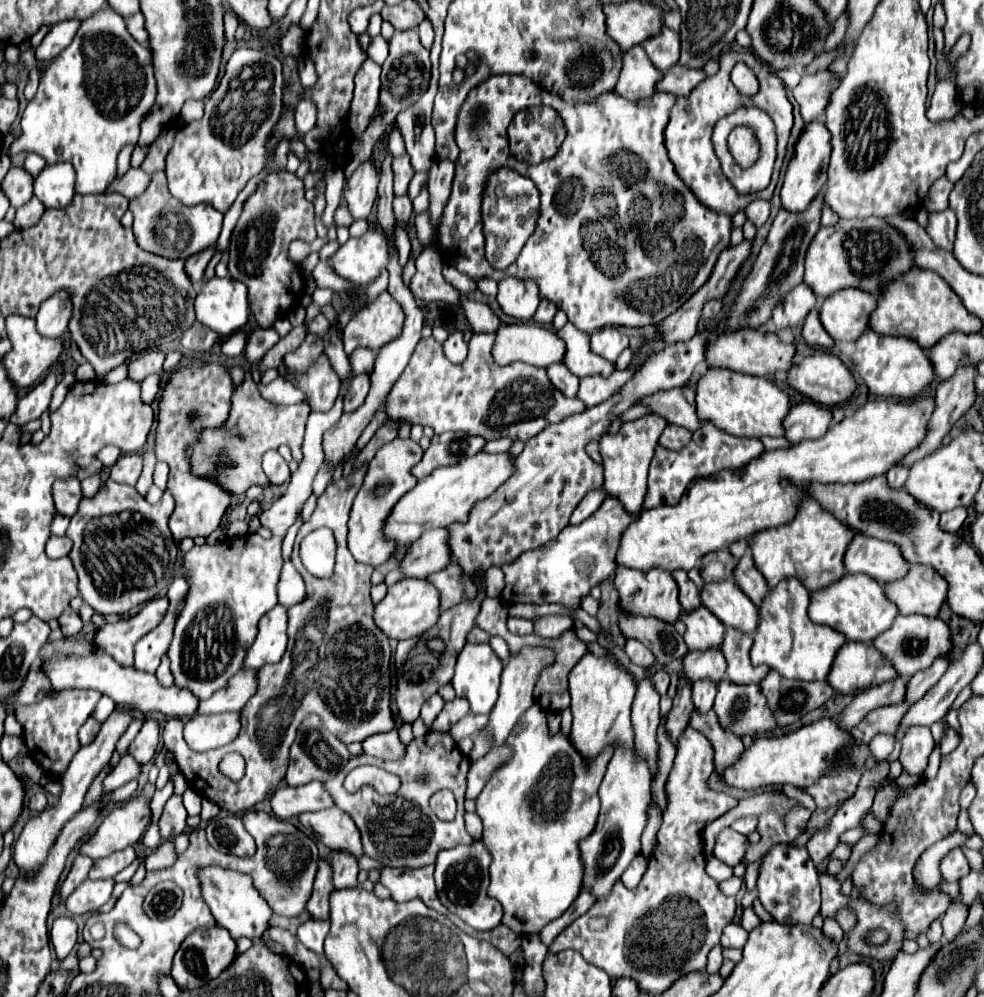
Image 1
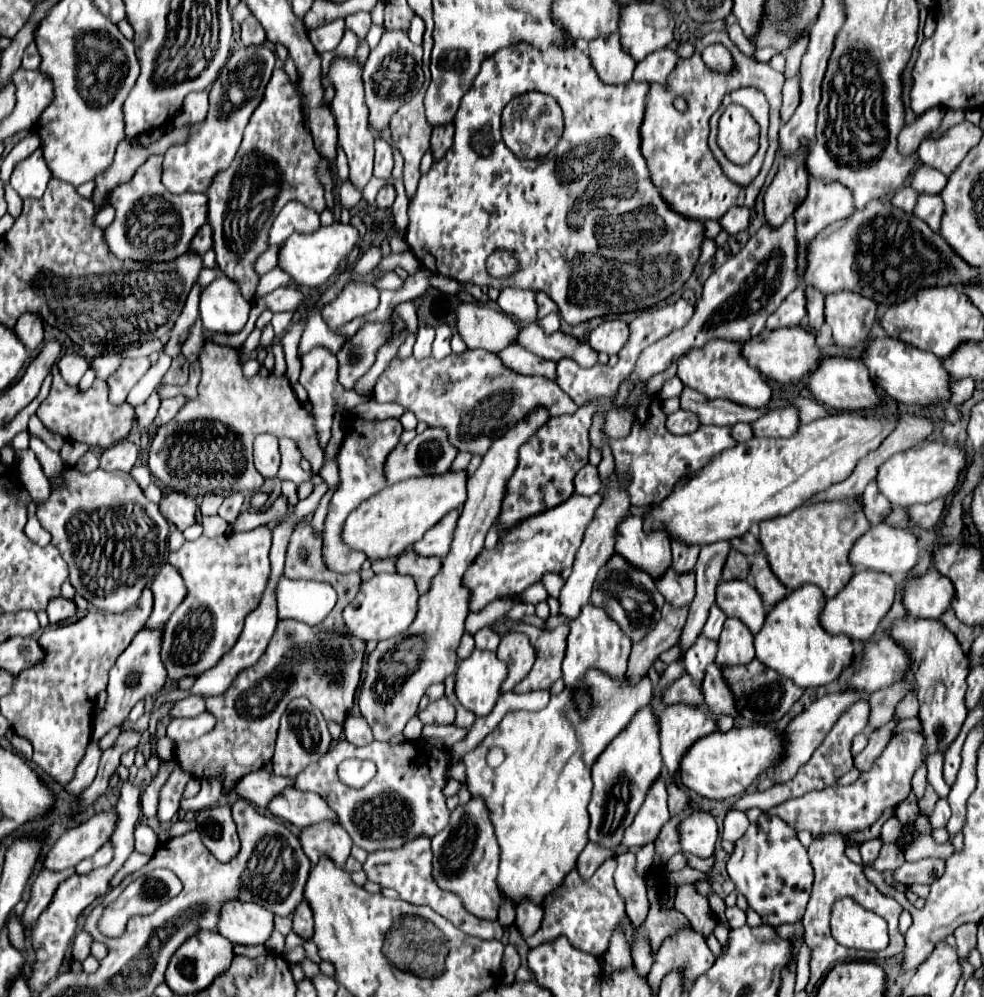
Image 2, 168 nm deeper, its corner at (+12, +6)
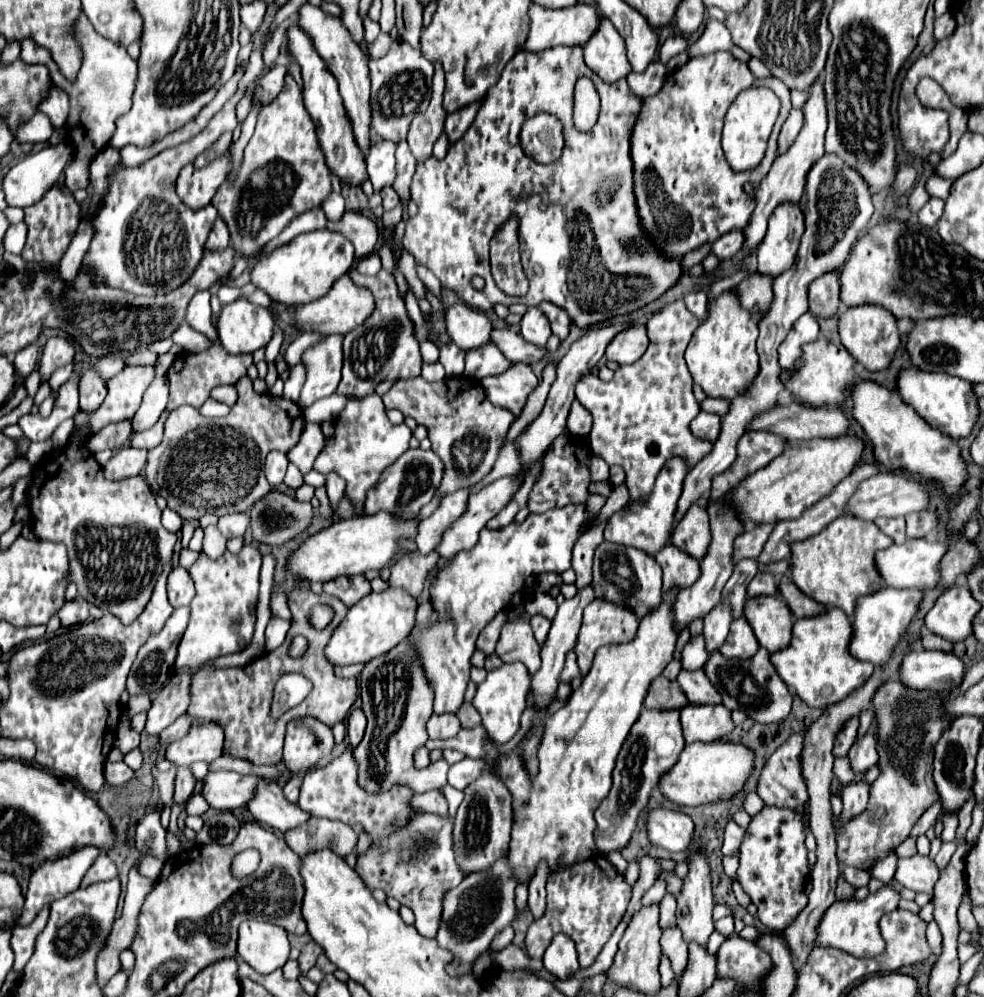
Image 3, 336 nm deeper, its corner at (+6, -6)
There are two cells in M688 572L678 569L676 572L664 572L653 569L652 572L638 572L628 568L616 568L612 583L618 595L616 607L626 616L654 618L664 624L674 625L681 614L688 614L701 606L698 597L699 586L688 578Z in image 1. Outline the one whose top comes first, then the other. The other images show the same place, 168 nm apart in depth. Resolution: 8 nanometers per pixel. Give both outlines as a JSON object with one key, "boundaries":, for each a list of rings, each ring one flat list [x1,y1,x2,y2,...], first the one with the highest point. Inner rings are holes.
{"boundaries":[[[616,568,612,578,614,590,618,595,616,607,626,616,638,618,654,618,664,621,664,624,674,625,682,614,678,601,677,583,672,577,672,572,662,569,653,569,652,572,638,572,628,568]],[[678,569,672,572,672,577,677,583,678,601,681,605,682,614,688,614,698,609,701,606,700,597,698,597,699,586,688,578,688,572]]]}

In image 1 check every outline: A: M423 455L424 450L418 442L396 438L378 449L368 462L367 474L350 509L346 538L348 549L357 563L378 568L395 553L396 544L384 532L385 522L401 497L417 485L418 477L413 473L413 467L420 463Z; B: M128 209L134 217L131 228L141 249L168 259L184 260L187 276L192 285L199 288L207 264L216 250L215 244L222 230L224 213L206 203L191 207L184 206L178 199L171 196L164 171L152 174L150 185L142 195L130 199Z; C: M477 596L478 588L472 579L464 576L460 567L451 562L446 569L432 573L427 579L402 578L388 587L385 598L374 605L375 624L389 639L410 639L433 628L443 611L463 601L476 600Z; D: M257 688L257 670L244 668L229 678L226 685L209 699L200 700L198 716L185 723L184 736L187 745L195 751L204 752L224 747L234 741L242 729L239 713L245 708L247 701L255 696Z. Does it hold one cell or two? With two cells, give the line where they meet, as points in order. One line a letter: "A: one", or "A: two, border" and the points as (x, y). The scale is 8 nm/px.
A: one
B: two, border (215, 248), (207, 247), (184, 260)
C: two, border (426, 579), (438, 591), (441, 612)
D: two, border (239, 712), (223, 711), (198, 715)

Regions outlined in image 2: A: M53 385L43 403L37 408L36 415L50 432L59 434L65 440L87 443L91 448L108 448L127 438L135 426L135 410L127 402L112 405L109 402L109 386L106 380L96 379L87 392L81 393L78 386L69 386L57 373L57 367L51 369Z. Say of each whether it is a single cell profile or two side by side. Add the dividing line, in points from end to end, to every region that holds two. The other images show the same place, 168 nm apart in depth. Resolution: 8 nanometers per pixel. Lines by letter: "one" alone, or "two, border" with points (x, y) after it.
A: one

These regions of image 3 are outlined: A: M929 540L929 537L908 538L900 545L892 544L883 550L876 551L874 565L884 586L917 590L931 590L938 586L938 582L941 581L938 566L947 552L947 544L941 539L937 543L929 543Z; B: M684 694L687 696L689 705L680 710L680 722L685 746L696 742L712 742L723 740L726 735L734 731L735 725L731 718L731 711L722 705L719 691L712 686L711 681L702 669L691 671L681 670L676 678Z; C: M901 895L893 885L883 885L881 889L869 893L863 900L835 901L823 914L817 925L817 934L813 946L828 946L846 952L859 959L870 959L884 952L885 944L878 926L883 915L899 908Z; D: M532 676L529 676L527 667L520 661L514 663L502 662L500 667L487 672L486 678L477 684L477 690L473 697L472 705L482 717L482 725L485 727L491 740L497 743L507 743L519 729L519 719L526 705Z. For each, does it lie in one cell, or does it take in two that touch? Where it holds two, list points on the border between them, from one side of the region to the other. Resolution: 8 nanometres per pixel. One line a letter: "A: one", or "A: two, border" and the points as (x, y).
A: one
B: two, border (689, 704), (705, 704), (721, 704)
C: one
D: one

